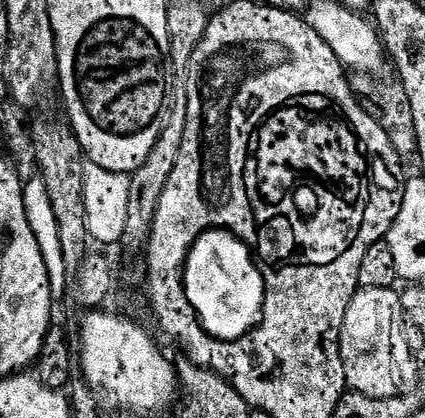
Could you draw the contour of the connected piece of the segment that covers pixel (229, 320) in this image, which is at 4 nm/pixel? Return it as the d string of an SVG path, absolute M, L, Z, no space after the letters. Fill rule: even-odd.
M192 256L192 280L204 276L204 324L216 336L240 336L260 304L260 280L248 264L248 256Z

